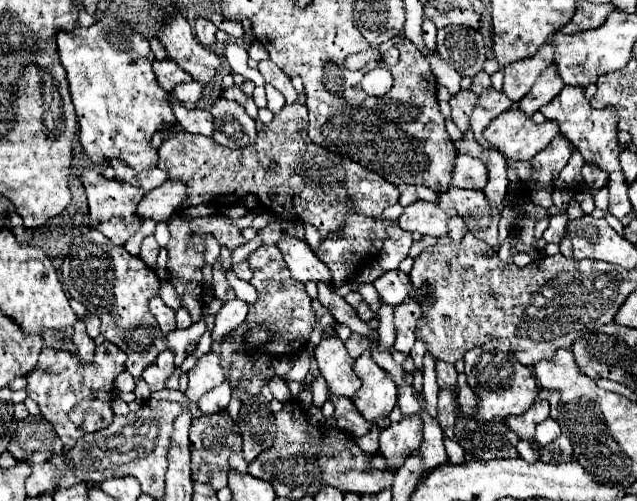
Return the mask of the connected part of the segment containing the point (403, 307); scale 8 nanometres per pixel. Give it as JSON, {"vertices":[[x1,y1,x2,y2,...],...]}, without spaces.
{"vertices":[[408,297,406,301,402,301,400,305,394,307,394,325,396,325,394,349,396,351,410,353,410,349,416,341,414,327,416,327,416,321,418,321,420,313,422,313,420,303,414,297]]}

